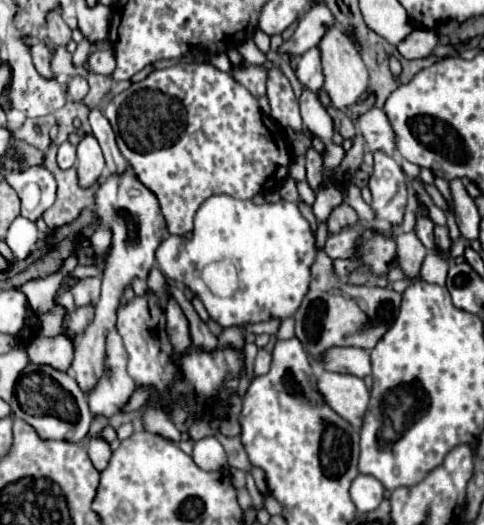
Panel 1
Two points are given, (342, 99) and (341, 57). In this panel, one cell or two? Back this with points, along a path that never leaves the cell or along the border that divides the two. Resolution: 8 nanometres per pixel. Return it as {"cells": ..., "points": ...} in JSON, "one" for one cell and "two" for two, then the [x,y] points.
{"cells":"one","points":[[342,77]]}

